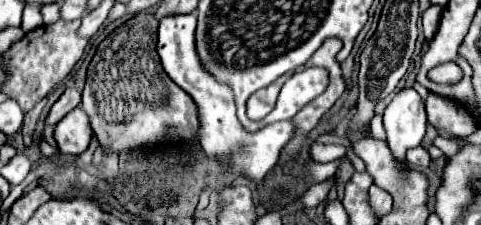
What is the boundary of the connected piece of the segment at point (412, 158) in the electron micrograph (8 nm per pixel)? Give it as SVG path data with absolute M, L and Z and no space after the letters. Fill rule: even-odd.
M416 146L416 148L408 150L406 160L408 160L408 164L410 164L410 166L428 166L428 164L430 164L430 154L428 154L428 150L426 150L426 148Z

